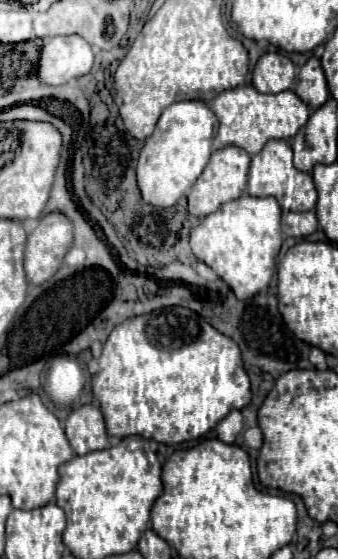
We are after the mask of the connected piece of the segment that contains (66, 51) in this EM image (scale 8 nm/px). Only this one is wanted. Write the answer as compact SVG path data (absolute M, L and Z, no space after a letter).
M80 36L46 38L34 80L44 84L64 84L90 72L94 62L92 46Z

